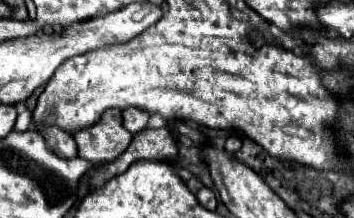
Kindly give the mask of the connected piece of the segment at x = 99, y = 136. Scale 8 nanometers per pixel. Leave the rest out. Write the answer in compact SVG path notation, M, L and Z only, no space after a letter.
M107 109L95 127L73 133L73 139L77 143L79 157L99 165L115 161L129 147L133 135L123 127L121 111Z

